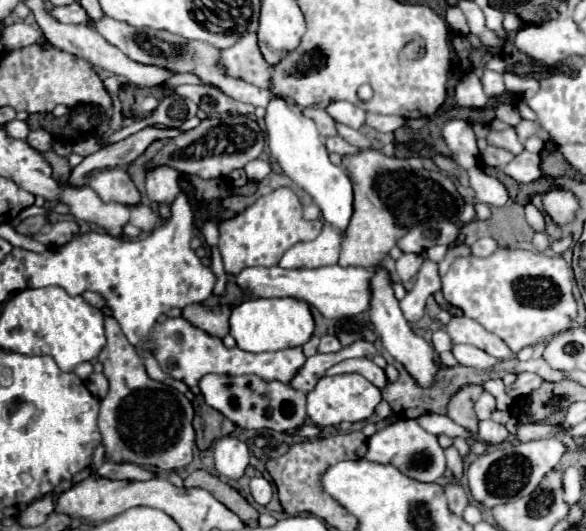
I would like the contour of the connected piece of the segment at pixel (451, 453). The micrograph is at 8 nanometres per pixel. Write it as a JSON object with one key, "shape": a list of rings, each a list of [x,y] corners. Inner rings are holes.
{"shape":[[[450,446],[446,450],[446,460],[448,460],[448,468],[450,468],[454,480],[460,480],[464,474],[464,464],[462,464],[462,456],[458,454],[458,450],[454,446]]]}

